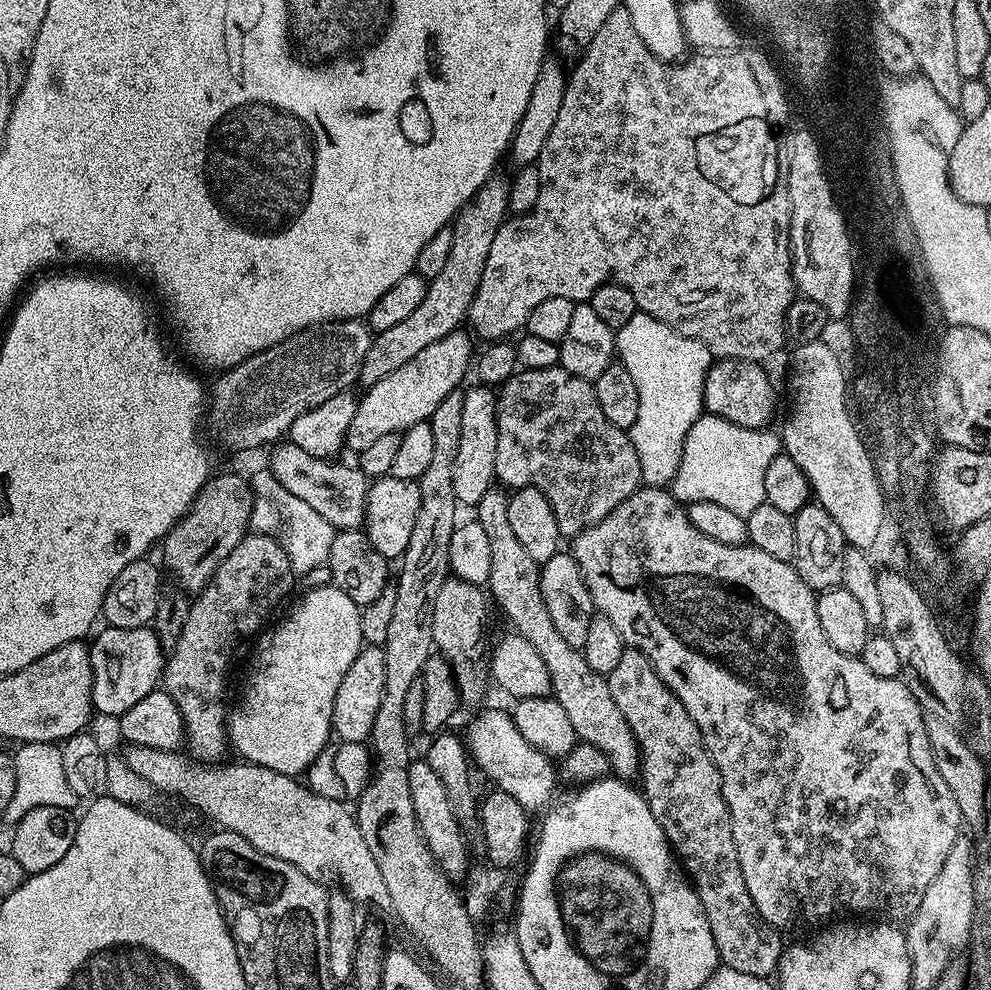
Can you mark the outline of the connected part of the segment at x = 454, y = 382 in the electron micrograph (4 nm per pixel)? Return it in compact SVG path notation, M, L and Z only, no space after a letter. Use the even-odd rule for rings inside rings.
M457 330L446 334L446 338L438 338L438 342L430 342L430 346L426 346L426 350L418 350L418 354L414 354L406 366L398 366L398 370L386 374L382 382L367 389L363 393L365 396L359 397L354 418L350 418L350 430L346 430L344 442L347 451L358 454L379 436L395 432L403 434L418 422L431 421L438 402L442 402L446 394L457 391L464 375L470 372L474 352L472 354L473 337L469 336L464 330Z

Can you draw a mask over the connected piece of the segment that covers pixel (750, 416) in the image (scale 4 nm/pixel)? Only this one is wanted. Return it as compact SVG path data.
M717 359L704 379L704 407L709 413L726 418L738 426L764 428L776 412L776 392L764 373L765 365L754 360Z

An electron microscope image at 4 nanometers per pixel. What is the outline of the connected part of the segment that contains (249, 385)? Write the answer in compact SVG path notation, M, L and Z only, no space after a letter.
M363 319L325 320L323 324L313 324L294 333L290 338L246 358L246 362L221 371L216 385L210 388L210 407L206 412L207 423L212 423L214 431L228 448L260 448L263 444L272 446L287 433L288 427L306 410L334 398L334 394L347 392L360 379L362 362L366 350L370 350L374 333Z

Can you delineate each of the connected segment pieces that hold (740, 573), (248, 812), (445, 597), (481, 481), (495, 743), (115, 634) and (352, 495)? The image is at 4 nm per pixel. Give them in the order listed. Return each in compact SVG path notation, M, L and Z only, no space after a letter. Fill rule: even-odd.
M641 486L637 488L634 494L630 494L630 498L626 498L621 504L614 506L614 510L610 514L606 514L606 518L602 518L602 522L579 532L571 541L571 544L570 554L580 563L580 573L584 575L584 581L592 595L593 609L613 623L614 628L628 648L638 649L648 659L650 666L658 674L658 678L662 678L662 682L675 694L678 702L682 702L682 706L686 706L690 718L694 718L694 722L704 739L706 750L720 775L720 789L724 795L726 806L730 810L734 846L738 854L738 862L742 866L742 878L746 882L746 890L750 894L750 898L754 898L754 906L760 917L777 930L785 930L784 928L790 927L795 920L820 920L823 916L836 916L839 912L861 912L864 915L861 917L883 918L888 922L911 920L912 915L916 913L918 906L922 903L922 894L926 894L930 882L934 882L938 870L942 870L942 862L946 862L946 854L950 854L950 846L954 846L954 842L962 835L962 828L960 828L962 817L960 807L950 790L950 786L946 786L946 782L942 782L942 774L938 774L938 766L932 757L930 742L924 725L925 715L907 683L900 678L895 680L878 678L878 674L866 670L866 666L860 661L859 656L847 656L838 650L834 650L834 646L830 646L830 638L826 638L826 633L822 630L822 622L818 622L817 593L813 592L810 586L806 586L806 582L802 582L802 578L798 578L798 570L794 565L782 558L770 558L770 554L766 554L766 550L758 550L749 543L739 546L726 546L722 542L714 542L710 538L706 538L706 534L702 534L702 530L698 530L698 526L694 526L694 522L690 522L687 507L677 500L667 487Z
M137 744L131 745L127 750L129 752L125 751L123 758L130 770L134 770L134 774L141 778L146 778L146 782L150 782L157 793L165 792L168 796L178 796L186 800L202 815L209 816L223 831L238 834L243 840L262 850L262 854L270 854L274 858L282 858L282 862L290 862L290 866L298 866L298 870L302 870L302 874L306 874L311 880L337 880L340 883L337 885L357 905L369 904L372 908L391 909L390 890L386 890L382 870L378 870L378 862L374 862L374 854L370 854L370 846L366 846L366 838L362 838L362 830L347 803L322 798L322 794L313 792L307 783L301 782L297 777L278 774L278 770L270 770L266 766L247 762L205 762L180 750L154 750L150 746Z
M455 578L445 580L444 585L438 590L438 598L434 598L432 643L435 651L452 667L452 676L456 679L456 691L461 705L478 703L483 698L488 684L490 688L486 652L485 649L484 652L480 649L480 643L484 640L484 619L488 616L488 604L490 608L489 597L477 585Z
M475 386L464 392L462 402L462 439L458 442L458 454L454 458L454 494L461 505L475 506L494 487L494 450L498 446L496 429L497 393L488 386Z
M492 708L484 712L468 728L466 748L471 759L493 780L499 791L518 798L518 802L526 809L544 808L552 800L556 792L558 772L553 761L539 752L522 734L518 734L518 726L514 726L511 715L507 711L499 712Z
M101 627L101 632L95 633L96 641L90 644L90 662L92 663L92 706L97 713L104 716L118 718L130 710L130 706L135 706L137 702L142 702L146 694L157 691L164 675L166 663L166 653L164 647L158 642L156 633L151 627L147 628L110 628Z
M291 442L277 443L271 452L267 467L304 508L314 510L314 514L322 514L322 518L326 518L326 522L337 530L363 525L370 480L359 467L352 465L351 468L348 464L336 464L340 462L331 459L323 460Z

